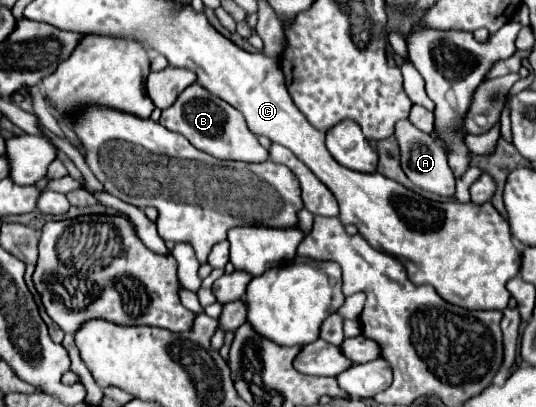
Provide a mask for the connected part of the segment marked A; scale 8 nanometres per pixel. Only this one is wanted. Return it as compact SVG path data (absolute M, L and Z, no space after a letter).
M400 120L396 122L396 128L394 128L394 136L398 140L398 146L400 146L400 164L402 164L402 170L404 174L422 190L428 190L428 192L434 192L438 196L446 196L446 198L452 198L454 196L454 174L448 166L448 160L446 160L446 152L444 148L426 132L418 130L410 120Z

